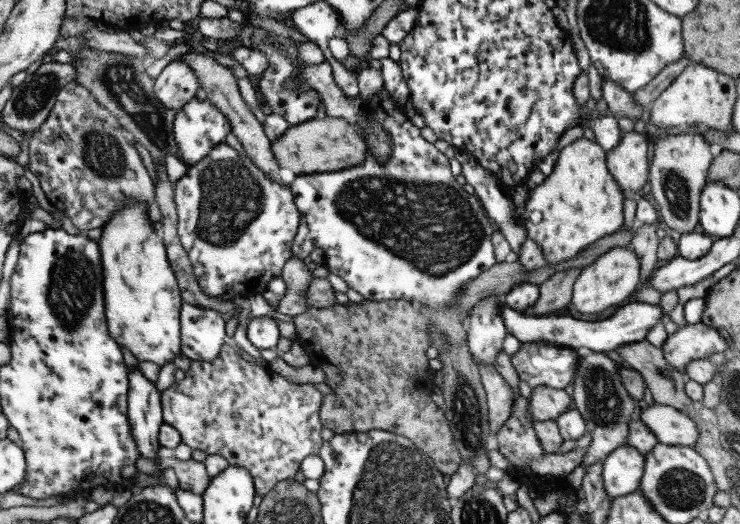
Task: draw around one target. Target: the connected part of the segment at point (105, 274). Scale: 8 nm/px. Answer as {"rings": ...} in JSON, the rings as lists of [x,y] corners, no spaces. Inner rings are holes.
{"rings":[[[139,201],[116,210],[101,227],[97,240],[102,270],[102,293],[105,324],[108,335],[121,347],[127,348],[138,360],[162,367],[180,354],[179,309],[182,304],[176,278],[169,266],[164,244],[153,223],[147,219],[147,206]]]}

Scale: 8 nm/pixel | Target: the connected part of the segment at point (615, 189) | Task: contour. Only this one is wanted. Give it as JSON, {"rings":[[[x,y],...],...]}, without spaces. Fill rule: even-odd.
{"rings":[[[578,138],[559,150],[552,171],[541,184],[529,190],[529,196],[518,216],[525,227],[526,235],[537,243],[546,258],[546,264],[552,265],[561,260],[573,258],[581,249],[595,242],[597,238],[607,236],[619,229],[623,222],[622,204],[624,194],[606,168],[606,154],[597,141]]]}

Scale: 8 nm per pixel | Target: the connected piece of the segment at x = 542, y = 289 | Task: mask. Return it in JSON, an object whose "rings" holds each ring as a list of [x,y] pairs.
{"rings":[[[571,267],[550,275],[538,284],[539,298],[533,306],[524,310],[525,315],[539,316],[563,311],[571,301],[572,284],[582,268]]]}

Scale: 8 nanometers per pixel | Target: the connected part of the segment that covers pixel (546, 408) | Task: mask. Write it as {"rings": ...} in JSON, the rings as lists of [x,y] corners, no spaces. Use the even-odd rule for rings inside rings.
{"rings":[[[537,386],[532,388],[528,404],[533,421],[554,421],[557,416],[569,408],[571,400],[569,394],[563,389]]]}

